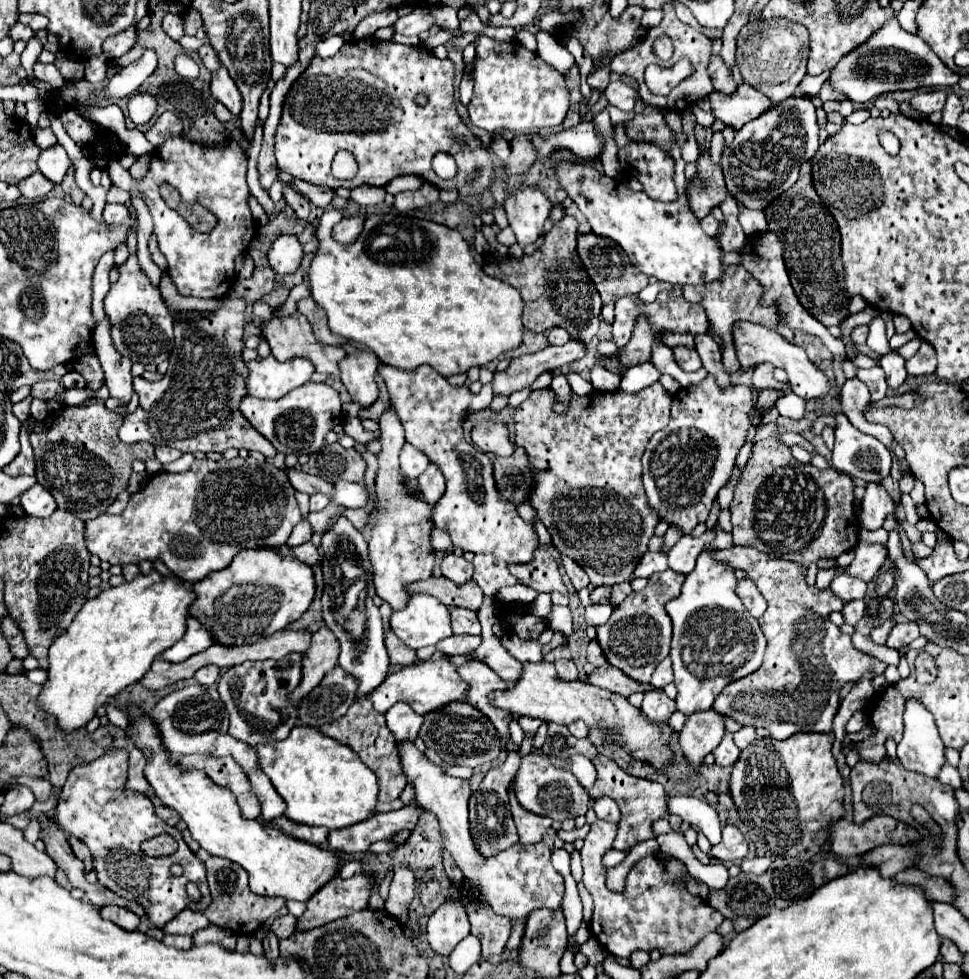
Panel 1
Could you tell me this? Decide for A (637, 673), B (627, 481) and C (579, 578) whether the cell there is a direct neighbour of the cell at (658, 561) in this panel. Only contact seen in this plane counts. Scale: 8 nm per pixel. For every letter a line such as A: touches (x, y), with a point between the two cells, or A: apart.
A: touches (657, 572)
B: touches (636, 565)
C: apart

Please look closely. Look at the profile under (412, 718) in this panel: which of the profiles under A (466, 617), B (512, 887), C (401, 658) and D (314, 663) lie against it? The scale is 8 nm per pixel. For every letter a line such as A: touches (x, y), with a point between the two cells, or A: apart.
A: apart
B: touches (406, 739)
C: apart
D: apart

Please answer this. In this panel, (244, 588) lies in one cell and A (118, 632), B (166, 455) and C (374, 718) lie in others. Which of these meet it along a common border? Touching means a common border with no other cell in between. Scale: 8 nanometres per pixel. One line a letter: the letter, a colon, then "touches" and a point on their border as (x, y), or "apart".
A: touches (186, 620)
B: apart
C: apart

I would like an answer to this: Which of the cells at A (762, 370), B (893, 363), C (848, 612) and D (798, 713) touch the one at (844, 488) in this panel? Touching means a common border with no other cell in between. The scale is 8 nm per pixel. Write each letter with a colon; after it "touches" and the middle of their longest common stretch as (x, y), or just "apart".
A: apart
B: apart
C: apart
D: touches (771, 555)

